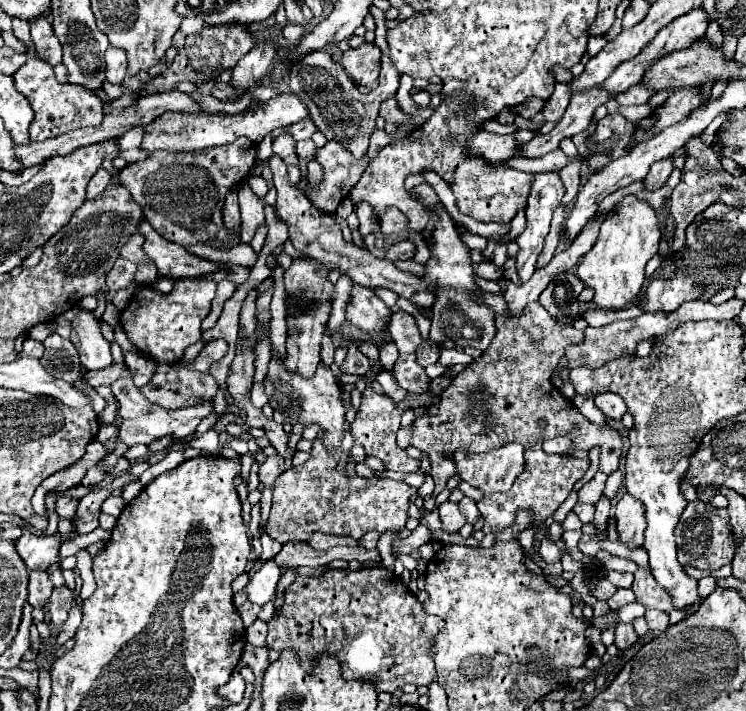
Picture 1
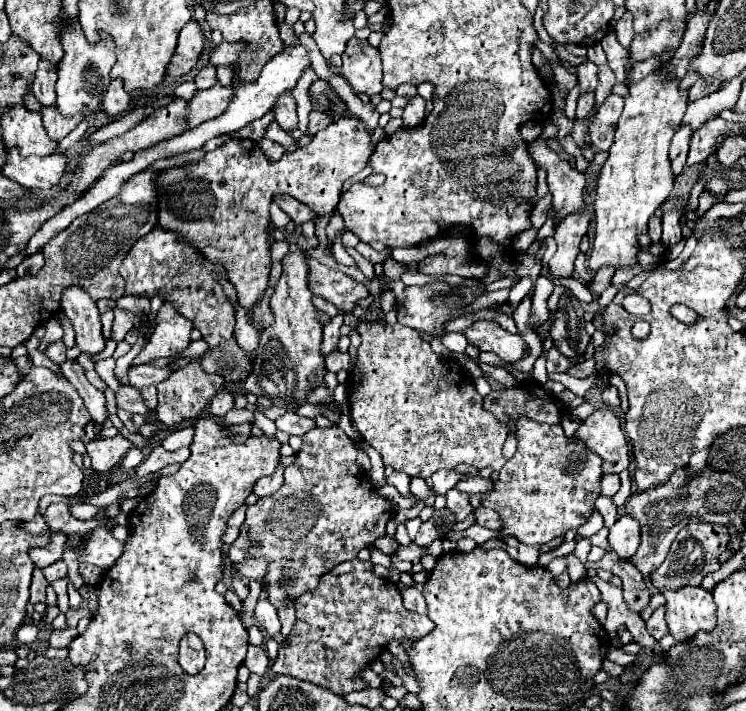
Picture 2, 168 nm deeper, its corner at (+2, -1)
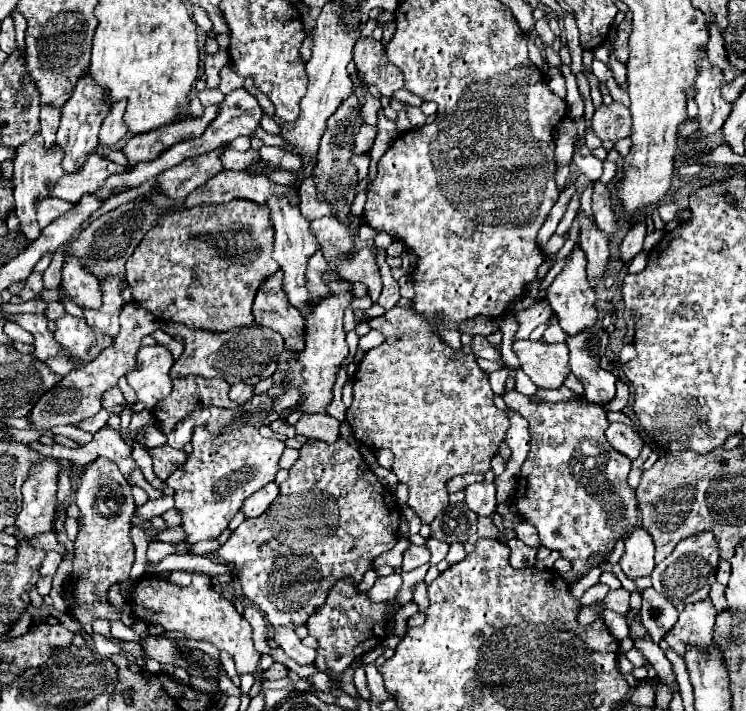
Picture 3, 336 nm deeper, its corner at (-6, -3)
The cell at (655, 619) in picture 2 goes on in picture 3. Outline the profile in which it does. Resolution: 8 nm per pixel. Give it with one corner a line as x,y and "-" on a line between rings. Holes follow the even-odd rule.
710,598
688,604
678,616
678,622
672,626
672,630
666,632
664,640
680,656
684,656
686,644
708,646
712,640
714,618
716,618
716,608
710,604

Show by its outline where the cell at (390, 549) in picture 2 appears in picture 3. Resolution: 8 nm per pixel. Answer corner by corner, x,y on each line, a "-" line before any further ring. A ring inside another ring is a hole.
410,544
410,548
404,552
404,562
402,562
402,570
414,570
422,564
430,562
430,550
426,546
414,546

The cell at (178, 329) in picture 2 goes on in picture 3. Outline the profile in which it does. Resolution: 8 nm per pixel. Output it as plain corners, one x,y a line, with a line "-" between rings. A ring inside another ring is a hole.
144,346
136,354
136,372
128,372
128,384
134,388
140,402
150,410
172,390
168,376
174,358
164,346

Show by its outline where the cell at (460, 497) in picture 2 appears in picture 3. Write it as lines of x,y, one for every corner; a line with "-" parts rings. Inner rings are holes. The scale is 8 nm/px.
478,482
466,486
466,504
478,516
490,516
496,512
496,486
494,482

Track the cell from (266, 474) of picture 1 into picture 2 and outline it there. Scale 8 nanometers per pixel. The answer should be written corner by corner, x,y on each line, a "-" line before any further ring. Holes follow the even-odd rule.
278,466
274,474
260,478
260,480
254,484
254,494
256,494
258,498
264,498
264,496
268,496
268,494
274,494
274,492
282,486
282,480
284,480
284,478
282,478
282,472
284,472
284,468

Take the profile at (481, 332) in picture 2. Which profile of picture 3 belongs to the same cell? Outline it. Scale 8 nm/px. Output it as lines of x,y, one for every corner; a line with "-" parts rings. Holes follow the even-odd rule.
516,340
514,352
520,358
524,374
528,374
538,388
560,388
570,372
566,344

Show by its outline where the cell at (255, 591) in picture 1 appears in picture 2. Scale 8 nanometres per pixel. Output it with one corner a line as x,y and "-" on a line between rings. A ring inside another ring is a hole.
262,592
260,598
258,598
258,604
256,604
254,616
256,616
256,620
258,620
258,626
260,626
270,638
274,638
274,636
280,632
282,624
280,624
280,620
278,620
276,608
274,608
272,602
268,602
264,596
266,596
266,594

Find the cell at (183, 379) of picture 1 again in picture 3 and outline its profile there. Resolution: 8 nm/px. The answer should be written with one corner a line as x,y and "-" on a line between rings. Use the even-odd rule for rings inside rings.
118,386
110,388
108,392
104,392
102,396
102,406
110,412
110,414
120,414
122,408
126,406
126,398
122,396
122,390

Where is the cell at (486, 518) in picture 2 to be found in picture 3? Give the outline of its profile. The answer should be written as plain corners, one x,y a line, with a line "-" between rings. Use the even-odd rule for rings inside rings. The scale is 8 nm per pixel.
522,520
522,522
514,522
514,532
516,532
516,538
518,538
518,540
522,540
524,544
540,548
536,528
532,528
528,522
524,522
524,520

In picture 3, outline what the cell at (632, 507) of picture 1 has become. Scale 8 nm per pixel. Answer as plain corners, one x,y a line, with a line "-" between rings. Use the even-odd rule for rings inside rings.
634,528
624,540
624,554
620,558
620,568
628,578
644,576
654,570
654,542
644,528

